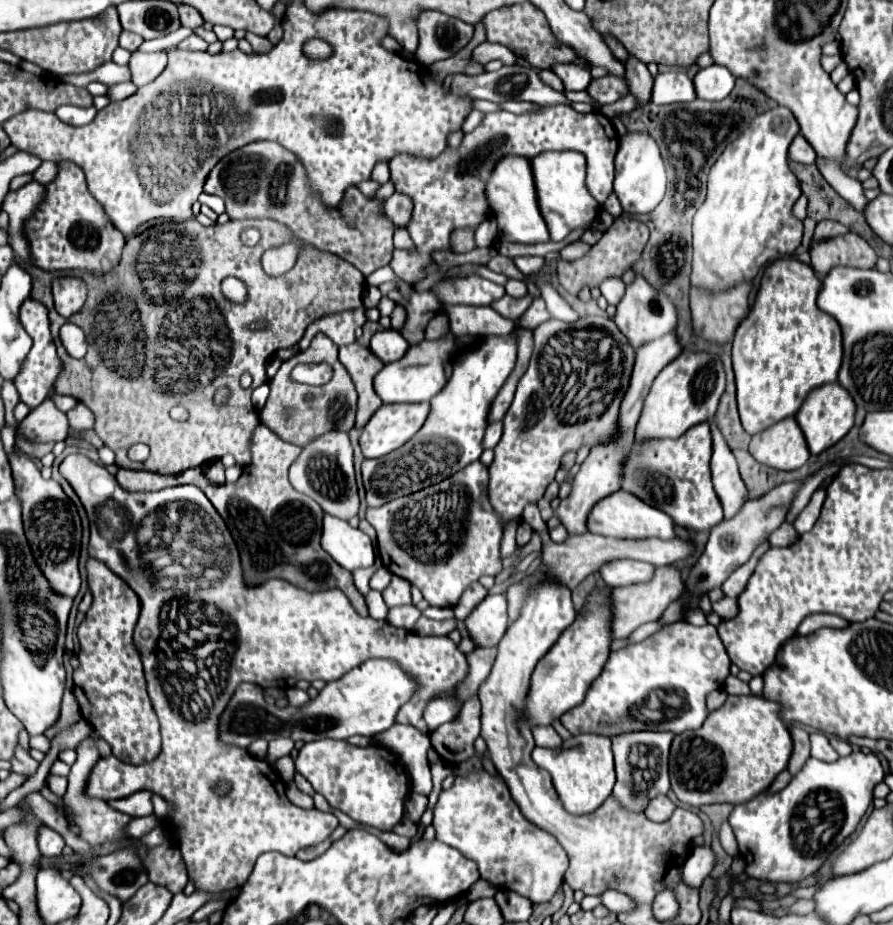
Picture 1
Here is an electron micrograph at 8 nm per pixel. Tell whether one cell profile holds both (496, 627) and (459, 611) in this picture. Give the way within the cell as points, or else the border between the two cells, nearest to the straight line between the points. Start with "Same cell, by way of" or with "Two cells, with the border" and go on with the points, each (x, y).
Two cells, with the border (464, 621), (465, 617), (468, 617), (490, 592)

